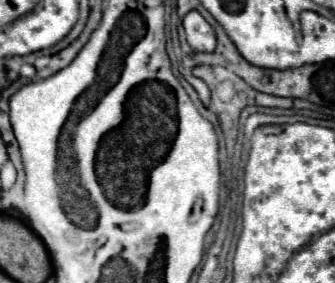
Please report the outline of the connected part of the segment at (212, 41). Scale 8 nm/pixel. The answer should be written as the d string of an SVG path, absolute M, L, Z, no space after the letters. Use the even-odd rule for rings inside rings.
M192 10L184 16L184 30L186 30L186 40L196 52L212 52L216 48L216 34L214 28L202 18L200 12Z

